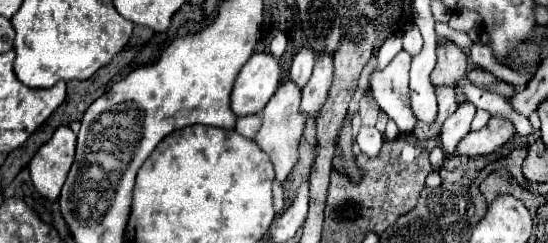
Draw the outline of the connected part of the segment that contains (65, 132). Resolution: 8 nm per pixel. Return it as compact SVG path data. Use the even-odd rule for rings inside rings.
M59 126L53 138L39 148L29 162L31 182L37 192L49 200L55 200L73 164L77 134L69 126Z

